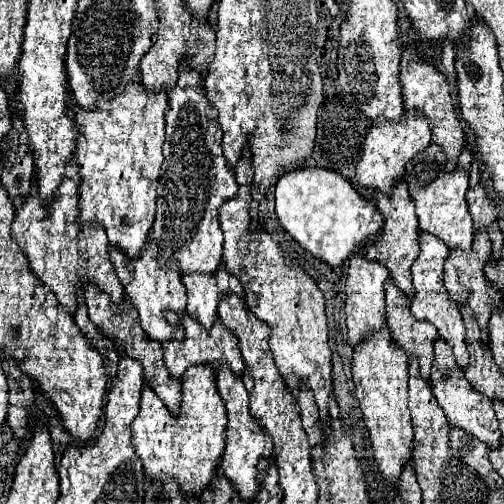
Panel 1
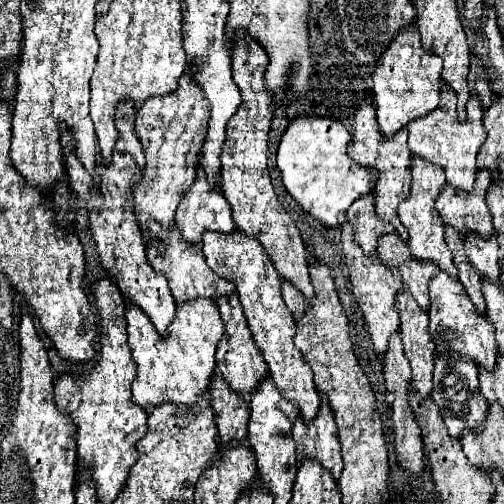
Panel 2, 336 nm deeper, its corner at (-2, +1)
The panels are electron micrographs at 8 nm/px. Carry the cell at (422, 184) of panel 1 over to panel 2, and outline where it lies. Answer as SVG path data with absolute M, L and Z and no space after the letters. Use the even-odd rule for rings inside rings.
M443 83L439 107L435 111L431 111L431 115L423 115L419 119L413 119L407 125L409 127L409 149L411 149L411 155L431 161L435 165L441 165L447 175L447 183L451 183L457 189L471 191L473 183L475 183L475 175L477 175L477 167L475 167L477 151L485 143L487 129L483 127L483 107L481 107L479 97L475 97L475 95L469 97L467 105L465 105L467 119L463 123L457 119L455 103L457 103L455 91L451 91Z

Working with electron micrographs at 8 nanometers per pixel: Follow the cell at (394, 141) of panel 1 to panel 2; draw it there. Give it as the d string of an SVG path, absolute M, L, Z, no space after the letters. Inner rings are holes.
M417 23L403 27L399 35L383 51L373 71L373 95L377 103L377 121L385 137L393 137L415 117L427 115L439 105L441 93L441 59L427 51L421 43Z

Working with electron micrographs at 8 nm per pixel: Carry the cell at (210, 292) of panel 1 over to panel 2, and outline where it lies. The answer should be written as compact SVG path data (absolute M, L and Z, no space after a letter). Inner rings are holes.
M197 155L197 173L195 173L195 183L187 189L187 195L183 197L183 203L179 203L177 213L175 213L175 225L183 233L183 239L189 243L201 245L201 235L203 231L221 231L221 233L231 233L235 223L231 219L231 207L227 199L223 199L223 191L219 183L211 187L207 179L203 179L203 171L199 171L199 155Z

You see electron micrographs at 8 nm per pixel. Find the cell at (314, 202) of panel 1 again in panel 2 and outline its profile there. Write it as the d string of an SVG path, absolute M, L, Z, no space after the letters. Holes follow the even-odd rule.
M297 115L287 125L277 147L277 167L287 191L309 215L329 227L337 227L347 207L361 195L371 193L377 179L375 167L363 167L347 155L349 141L351 133L341 121L317 115Z

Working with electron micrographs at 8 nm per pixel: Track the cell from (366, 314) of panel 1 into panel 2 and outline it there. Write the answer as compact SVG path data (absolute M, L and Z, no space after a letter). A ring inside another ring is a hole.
M363 195L363 199L357 199L347 209L347 219L355 227L355 241L367 253L375 253L377 241L381 235L395 231L395 227L391 227L391 223L387 223L375 215L373 195Z

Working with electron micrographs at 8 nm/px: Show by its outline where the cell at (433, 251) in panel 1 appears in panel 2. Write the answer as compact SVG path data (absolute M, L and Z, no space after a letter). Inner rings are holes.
M411 159L411 195L403 203L399 203L397 215L401 223L407 227L409 233L409 247L413 257L417 259L429 259L439 265L441 271L447 271L451 277L457 277L457 269L453 267L451 251L443 239L443 221L439 219L439 213L435 211L435 199L439 191L443 189L443 169L435 167L433 163L423 163L423 159Z

